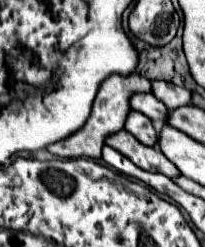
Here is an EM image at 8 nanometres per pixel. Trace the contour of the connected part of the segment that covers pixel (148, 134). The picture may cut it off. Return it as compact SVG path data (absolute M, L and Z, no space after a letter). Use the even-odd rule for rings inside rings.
M131 111L125 121L125 131L129 131L135 139L139 139L143 145L153 147L157 143L157 131L153 129L153 123L143 117L139 111Z

